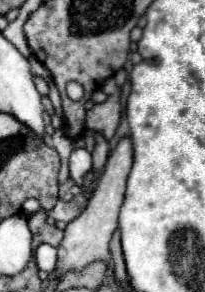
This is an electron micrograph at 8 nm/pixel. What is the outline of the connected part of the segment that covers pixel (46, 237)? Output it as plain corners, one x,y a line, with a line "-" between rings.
43,209
27,217
29,229
31,229
31,233
33,233
33,245
35,245
35,247
39,247
41,243
59,245
61,239
63,239
63,231
57,229
55,225
51,225
51,223
47,221
47,217
49,217
49,215
47,215
47,211
43,211

